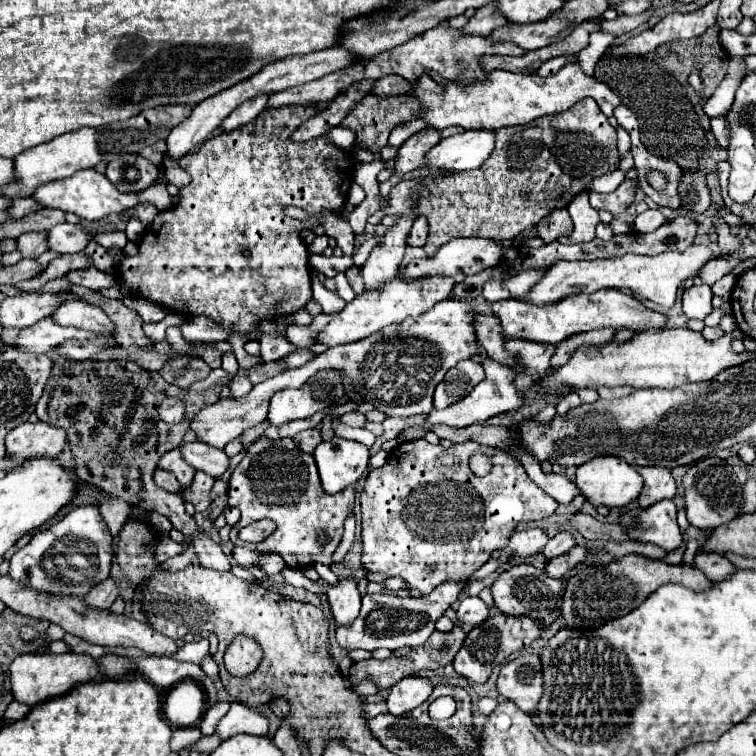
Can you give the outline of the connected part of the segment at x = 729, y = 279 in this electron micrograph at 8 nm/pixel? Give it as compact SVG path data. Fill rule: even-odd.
M724 276L724 278L720 278L720 280L712 286L712 292L716 292L716 294L728 304L728 302L730 302L728 298L730 298L730 292L732 292L732 288L734 288L734 282L736 282L734 276Z

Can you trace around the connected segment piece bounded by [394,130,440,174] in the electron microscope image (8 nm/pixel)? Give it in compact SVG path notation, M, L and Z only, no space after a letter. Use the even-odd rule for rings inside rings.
M420 130L412 134L400 148L394 160L394 174L408 174L422 162L422 154L440 142L440 134L436 130Z

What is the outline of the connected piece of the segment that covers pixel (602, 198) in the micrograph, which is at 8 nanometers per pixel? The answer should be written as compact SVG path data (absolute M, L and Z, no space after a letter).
M624 180L614 192L610 194L590 194L590 206L592 208L604 208L612 214L620 214L624 212L632 202L634 202L634 192L636 186L630 180Z

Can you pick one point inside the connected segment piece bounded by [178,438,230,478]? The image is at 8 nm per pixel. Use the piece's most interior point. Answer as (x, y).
(214, 462)

